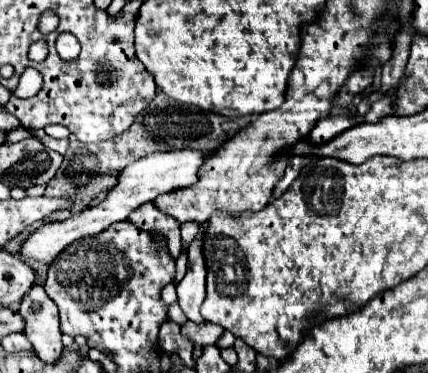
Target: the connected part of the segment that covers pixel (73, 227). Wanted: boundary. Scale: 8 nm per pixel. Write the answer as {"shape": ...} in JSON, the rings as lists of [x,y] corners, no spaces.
{"shape":[[[183,149],[183,151],[167,151],[167,153],[151,153],[147,157],[141,157],[139,161],[131,163],[129,167],[125,167],[119,177],[117,177],[117,185],[109,191],[109,195],[95,207],[87,207],[81,213],[71,215],[65,221],[57,221],[57,223],[47,223],[41,225],[37,231],[29,233],[29,237],[21,243],[21,251],[19,255],[25,261],[41,261],[45,265],[51,265],[55,261],[55,257],[73,241],[87,237],[87,235],[97,235],[101,231],[105,231],[107,227],[111,227],[113,223],[119,221],[127,221],[129,213],[135,211],[139,205],[153,201],[157,195],[179,189],[179,187],[189,187],[197,181],[197,169],[201,167],[203,161],[203,153],[201,151],[191,151],[191,149]]]}

